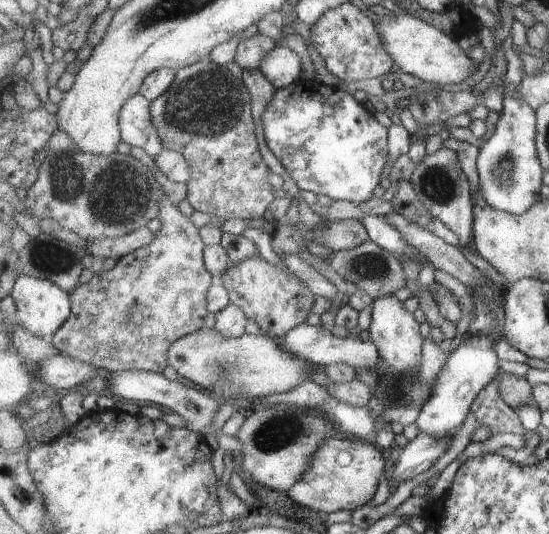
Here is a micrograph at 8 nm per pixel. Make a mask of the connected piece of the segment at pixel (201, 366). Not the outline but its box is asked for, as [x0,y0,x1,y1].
[167,329,311,411]

